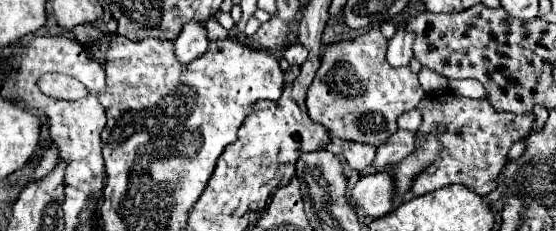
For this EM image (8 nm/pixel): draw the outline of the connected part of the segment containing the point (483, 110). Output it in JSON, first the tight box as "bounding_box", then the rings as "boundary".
{"bounding_box":[412,91,536,195],"boundary":[[[452,91],[448,93],[430,93],[426,95],[418,107],[422,107],[422,117],[424,125],[422,129],[432,129],[436,123],[444,123],[442,131],[442,159],[426,167],[412,183],[412,193],[414,195],[426,195],[430,191],[436,191],[440,187],[458,183],[464,185],[466,189],[478,193],[478,195],[488,195],[492,193],[498,183],[496,177],[504,163],[508,161],[508,151],[514,145],[514,141],[524,139],[530,135],[536,117],[532,113],[528,115],[514,115],[514,113],[498,113],[490,101],[486,99],[468,99],[460,97]]]}

